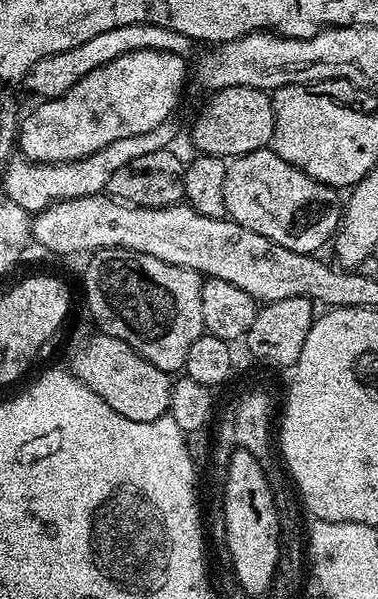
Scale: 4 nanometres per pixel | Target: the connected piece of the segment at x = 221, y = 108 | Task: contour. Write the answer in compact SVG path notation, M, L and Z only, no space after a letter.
M231 86L215 91L192 126L192 142L200 154L231 160L265 149L274 130L274 110L269 91L249 86Z

